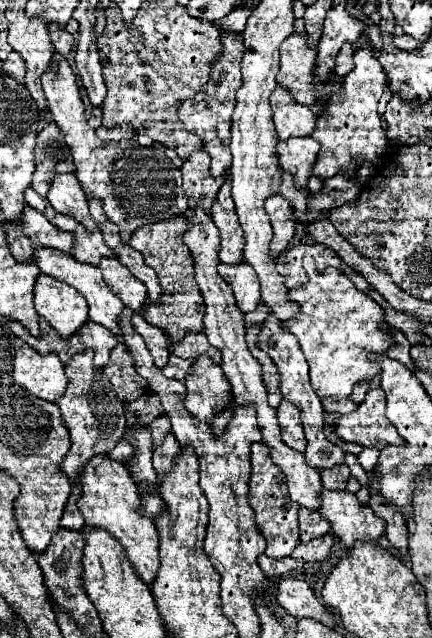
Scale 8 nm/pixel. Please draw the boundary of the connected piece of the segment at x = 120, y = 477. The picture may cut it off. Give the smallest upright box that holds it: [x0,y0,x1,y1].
[78,455,160,585]

